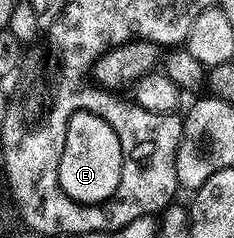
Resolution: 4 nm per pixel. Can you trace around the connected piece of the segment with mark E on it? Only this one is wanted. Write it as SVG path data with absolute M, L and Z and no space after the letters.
M95 110L76 111L69 119L59 161L59 185L65 195L80 205L104 204L117 191L121 165L121 144L111 122Z

